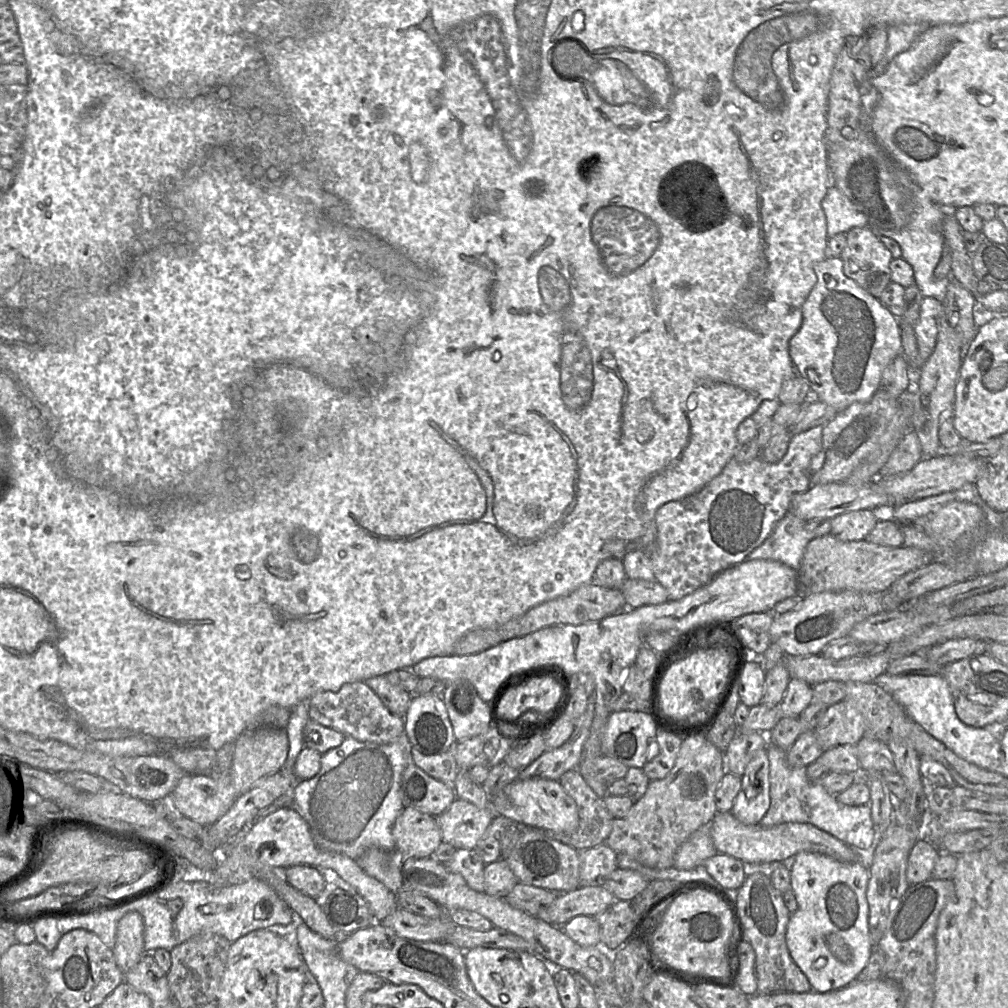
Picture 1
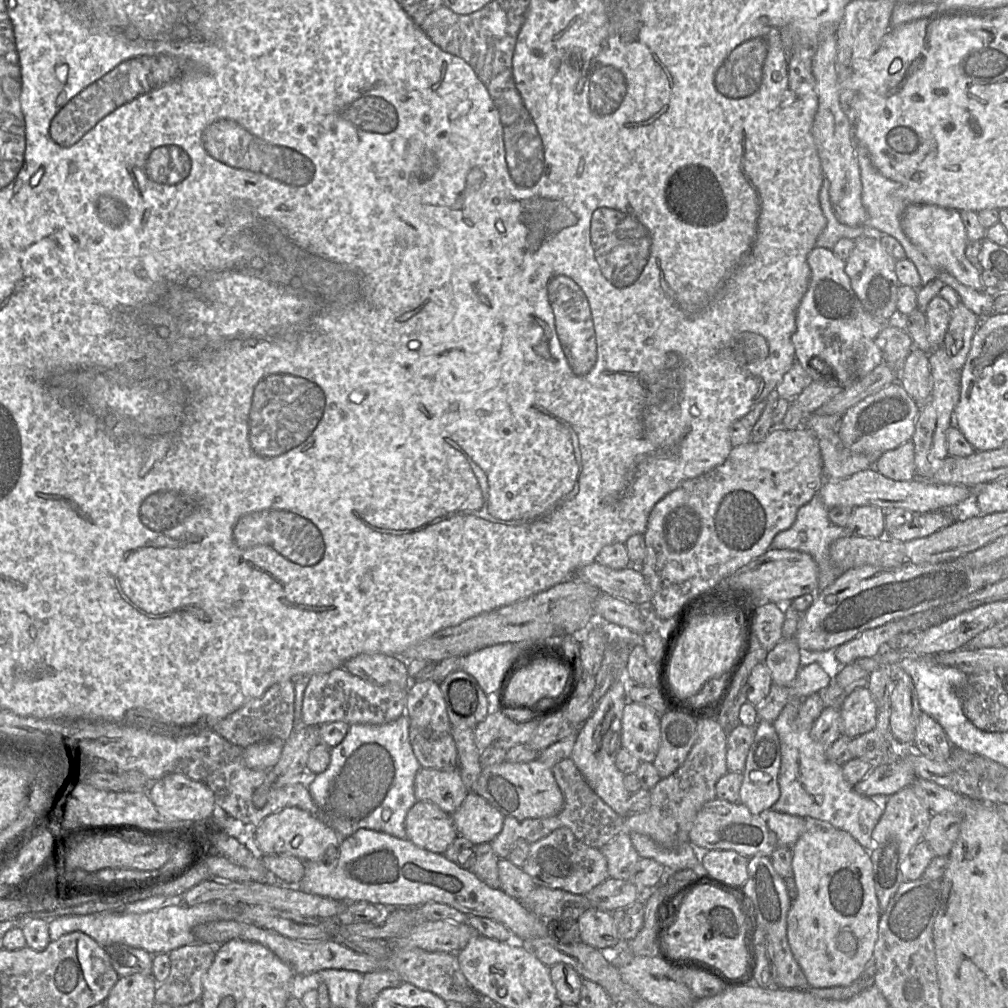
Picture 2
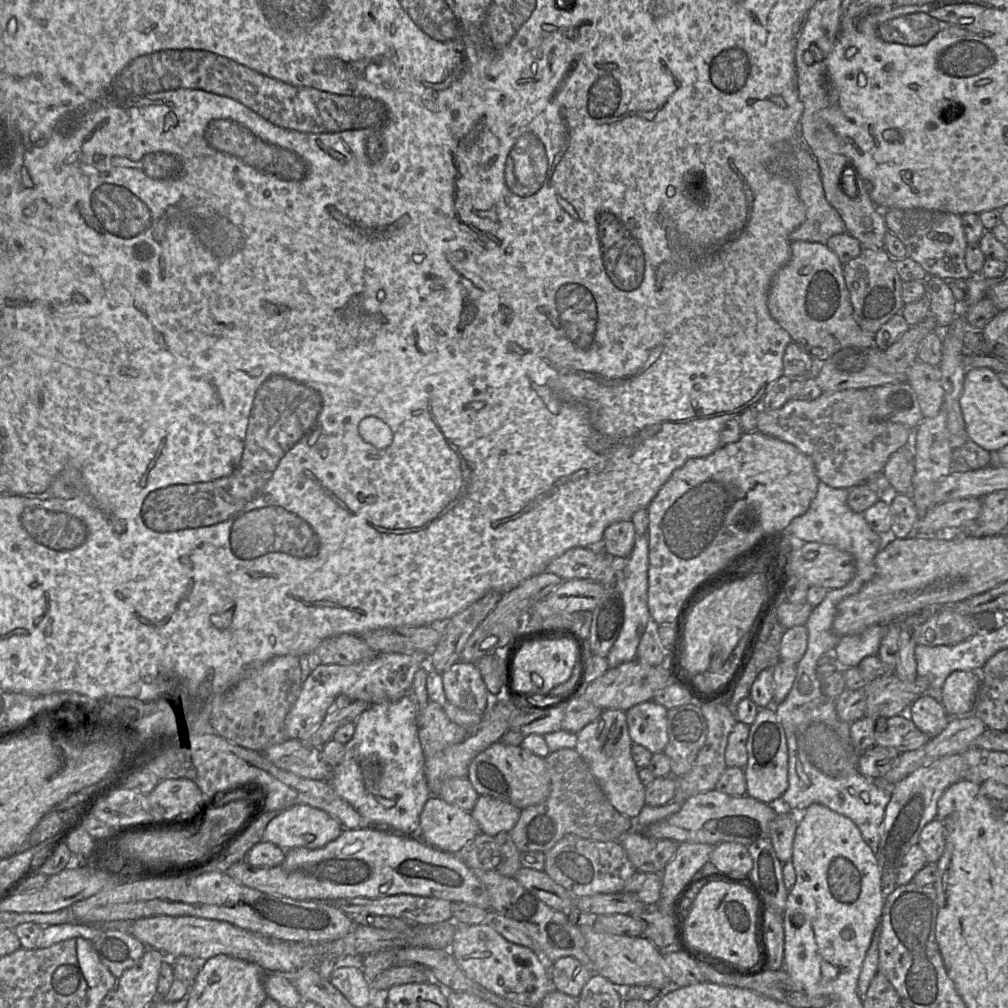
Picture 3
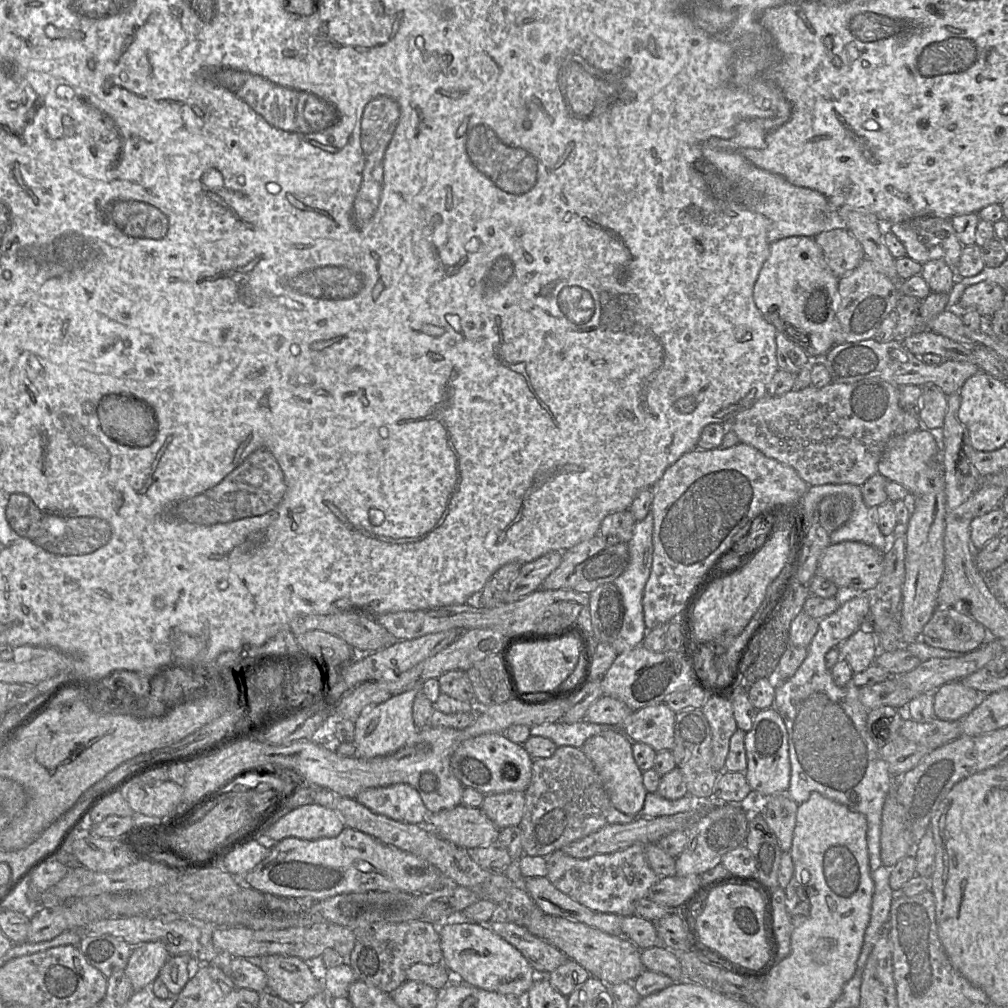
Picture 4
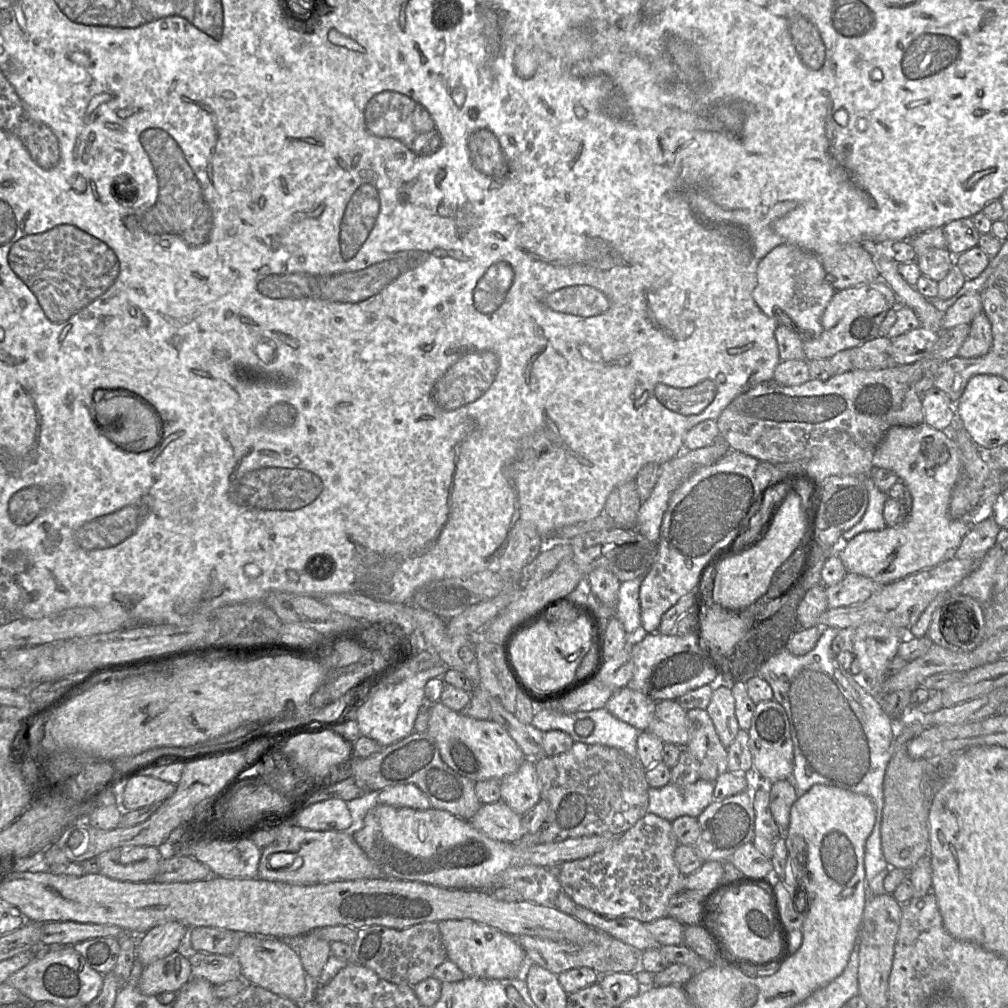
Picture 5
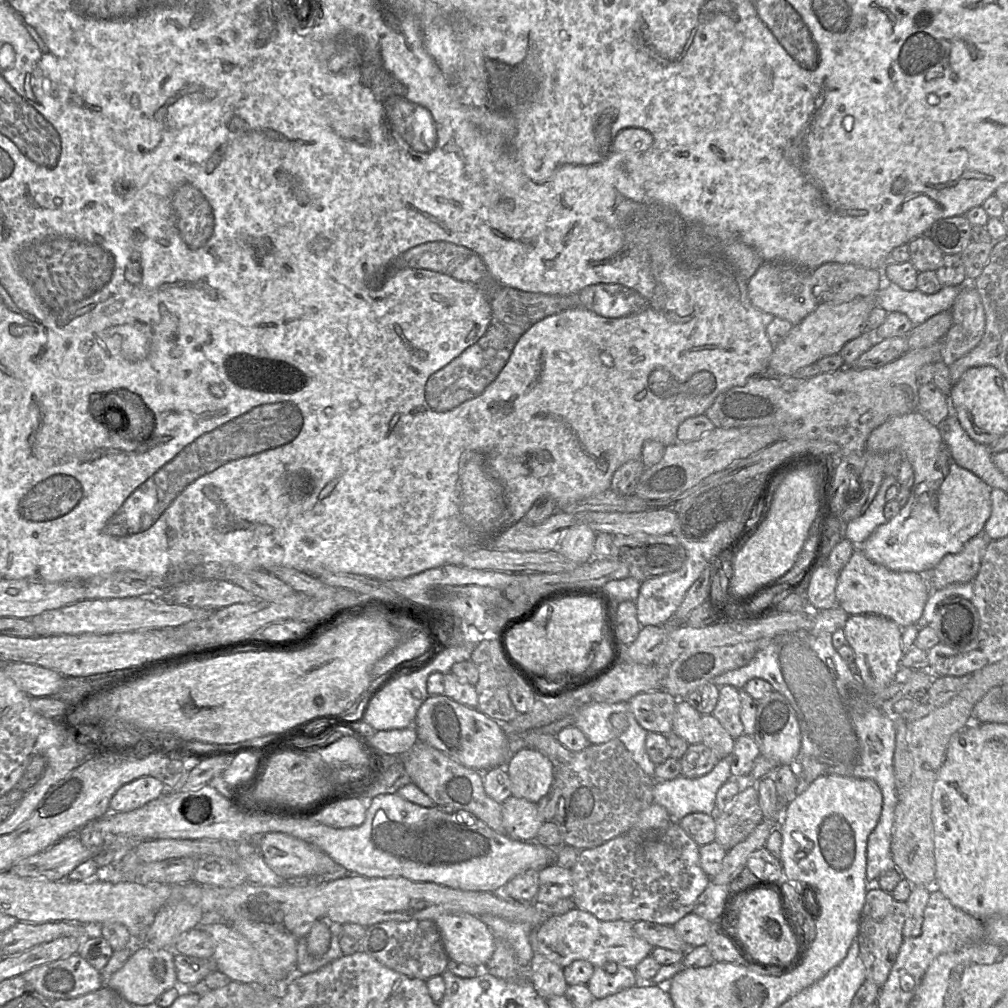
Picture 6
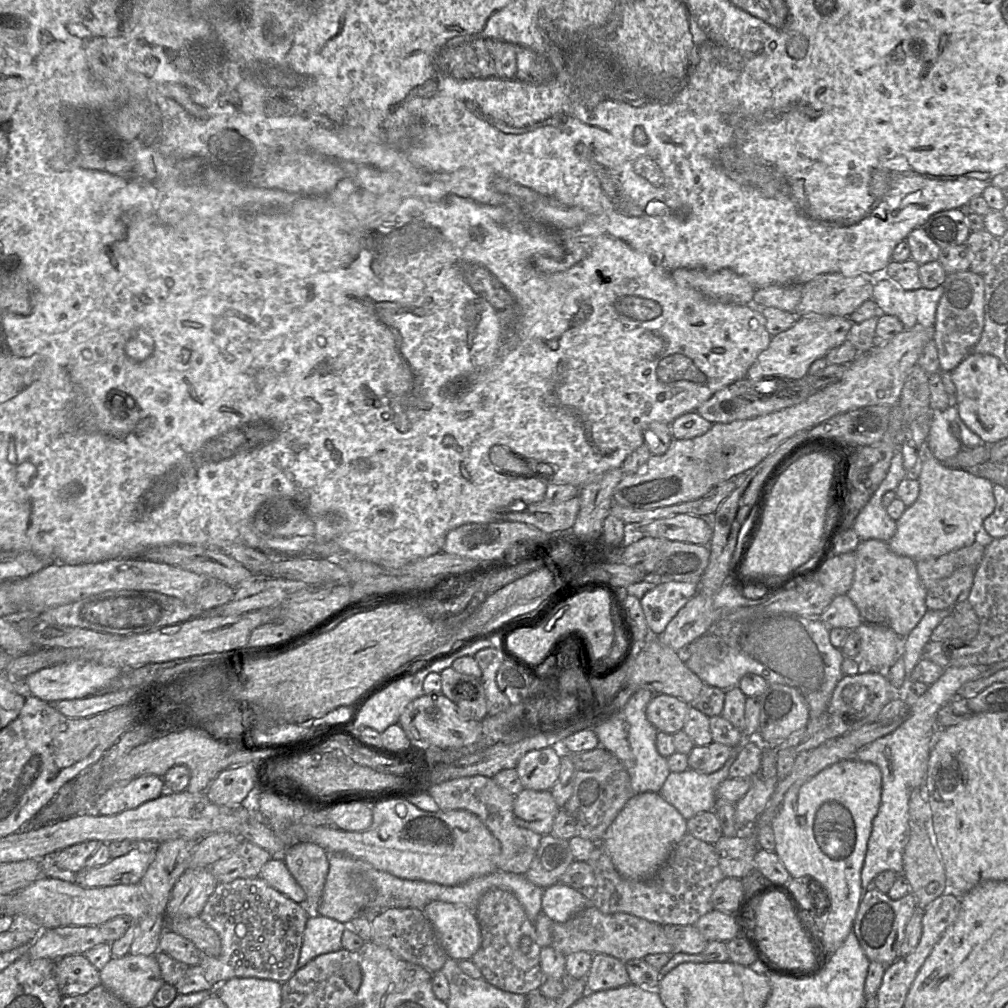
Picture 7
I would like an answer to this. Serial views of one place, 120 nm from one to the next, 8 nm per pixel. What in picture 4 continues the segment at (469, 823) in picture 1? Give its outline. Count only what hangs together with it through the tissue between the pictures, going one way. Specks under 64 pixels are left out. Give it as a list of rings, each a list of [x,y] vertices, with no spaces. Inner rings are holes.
[[[525,793],[487,794],[479,808],[500,830],[510,826],[518,826],[524,814]]]

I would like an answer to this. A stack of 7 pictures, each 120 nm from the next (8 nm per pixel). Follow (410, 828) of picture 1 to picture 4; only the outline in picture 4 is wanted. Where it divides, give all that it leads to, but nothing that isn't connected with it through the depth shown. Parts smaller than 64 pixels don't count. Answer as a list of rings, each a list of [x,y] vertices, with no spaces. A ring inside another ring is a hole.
[[[462,804],[429,814],[424,825],[442,839],[466,850],[490,845],[498,840],[500,832],[481,808]]]

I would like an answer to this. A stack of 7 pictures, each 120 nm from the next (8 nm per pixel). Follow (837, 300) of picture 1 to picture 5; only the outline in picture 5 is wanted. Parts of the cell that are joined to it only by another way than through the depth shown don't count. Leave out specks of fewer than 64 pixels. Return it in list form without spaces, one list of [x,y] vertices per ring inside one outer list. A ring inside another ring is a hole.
[[[784,242],[759,261],[752,297],[764,314],[796,332],[804,342],[821,335],[821,319],[835,292],[817,255]]]

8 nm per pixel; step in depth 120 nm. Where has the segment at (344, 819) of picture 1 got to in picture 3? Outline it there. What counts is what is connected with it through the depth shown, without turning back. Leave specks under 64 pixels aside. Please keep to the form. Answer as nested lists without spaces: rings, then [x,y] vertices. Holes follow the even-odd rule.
[[[411,694],[397,701],[371,705],[354,722],[353,736],[344,745],[344,756],[329,779],[334,792],[368,822],[406,836],[418,836],[420,813],[431,796],[424,772],[425,756],[418,738],[418,710]]]

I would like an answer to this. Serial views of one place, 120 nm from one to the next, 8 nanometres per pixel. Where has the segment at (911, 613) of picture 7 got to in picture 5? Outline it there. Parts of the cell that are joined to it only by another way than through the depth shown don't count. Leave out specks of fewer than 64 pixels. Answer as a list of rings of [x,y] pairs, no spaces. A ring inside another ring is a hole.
[[[848,572],[841,582],[826,588],[828,608],[847,607],[861,603],[882,586],[884,585],[868,577]]]

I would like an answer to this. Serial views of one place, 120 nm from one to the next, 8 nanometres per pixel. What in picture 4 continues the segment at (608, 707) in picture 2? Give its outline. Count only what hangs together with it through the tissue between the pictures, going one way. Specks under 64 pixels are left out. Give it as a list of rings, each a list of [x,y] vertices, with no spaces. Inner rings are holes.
[[[613,728],[588,738],[581,750],[594,764],[614,807],[622,813],[640,817],[647,791],[643,784],[643,772],[637,766],[633,756],[632,741],[622,730]]]

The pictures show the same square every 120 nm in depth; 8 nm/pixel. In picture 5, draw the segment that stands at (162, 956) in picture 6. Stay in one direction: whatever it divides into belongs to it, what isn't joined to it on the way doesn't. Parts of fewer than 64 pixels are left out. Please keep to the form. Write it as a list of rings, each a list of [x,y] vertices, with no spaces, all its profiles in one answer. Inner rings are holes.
[[[173,952],[143,967],[138,980],[138,989],[144,995],[175,993],[191,978],[189,959],[178,952]]]

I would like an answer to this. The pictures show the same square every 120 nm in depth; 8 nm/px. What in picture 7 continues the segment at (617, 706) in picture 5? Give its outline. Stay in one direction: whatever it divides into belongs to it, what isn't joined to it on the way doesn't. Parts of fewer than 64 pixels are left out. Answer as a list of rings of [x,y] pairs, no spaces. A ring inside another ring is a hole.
[[[655,694],[647,705],[646,716],[658,731],[672,735],[683,729],[689,707],[678,697]]]

